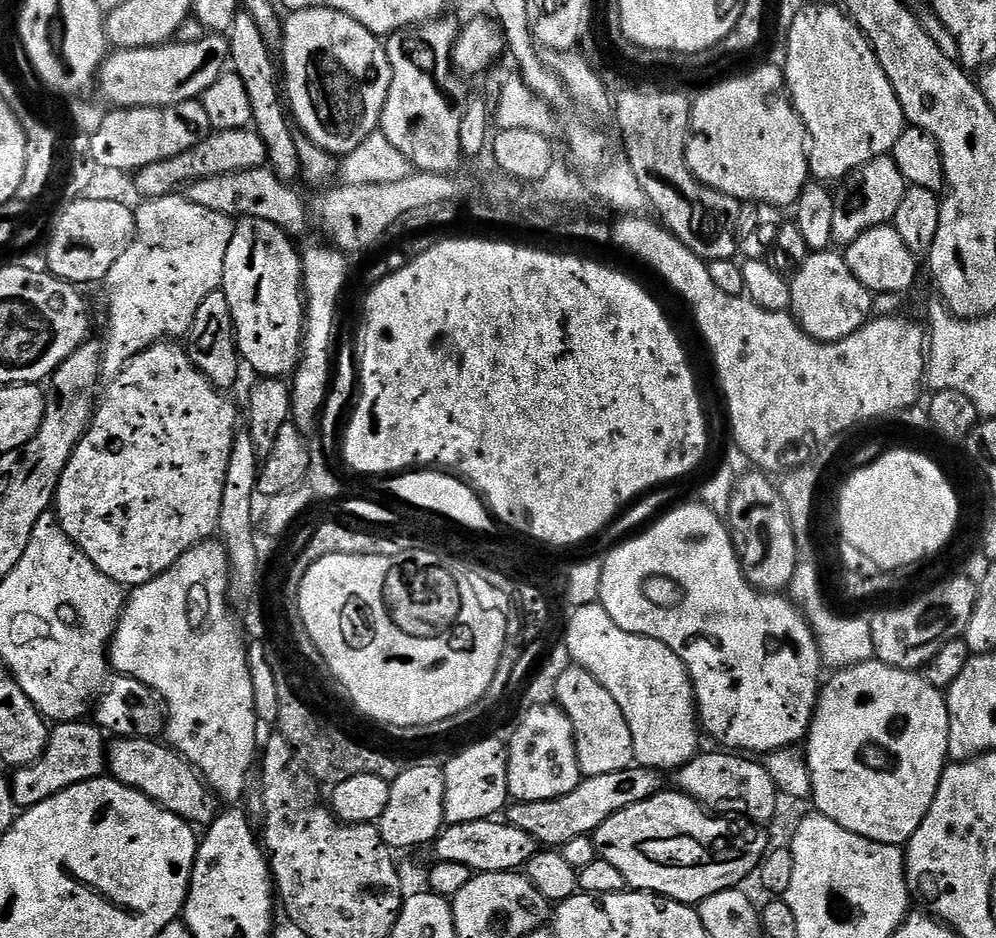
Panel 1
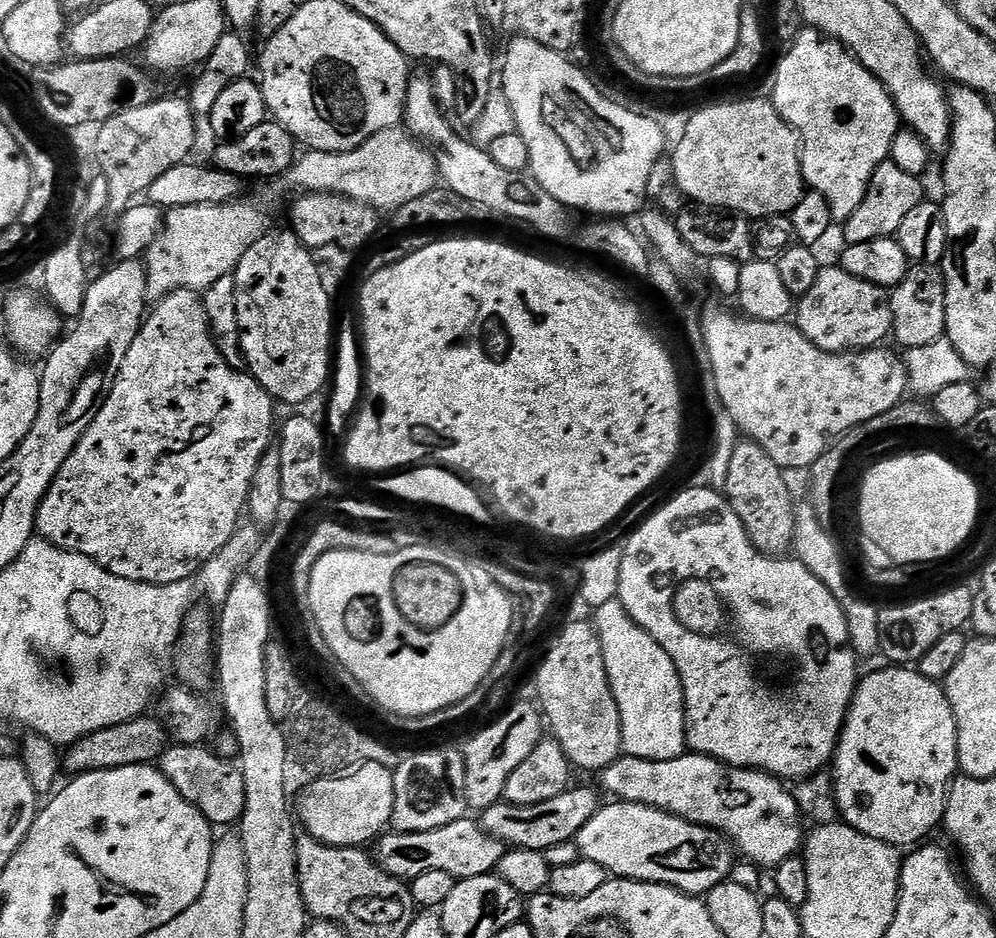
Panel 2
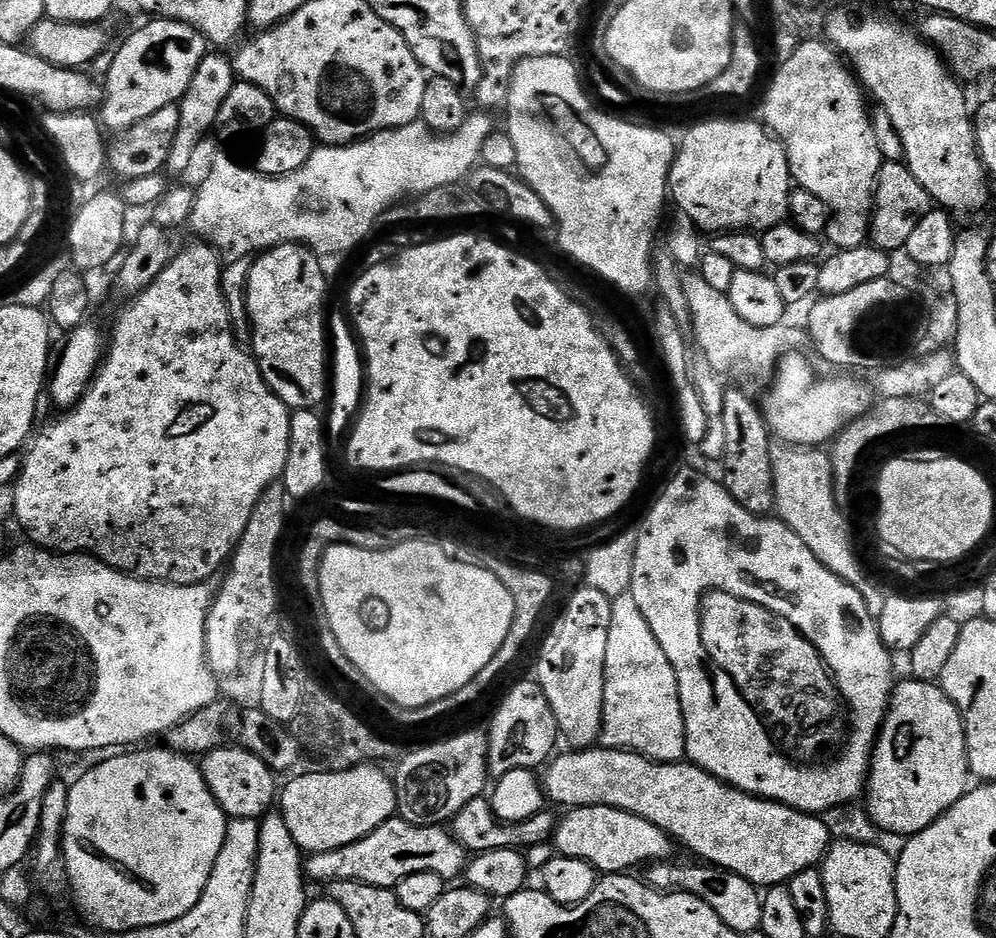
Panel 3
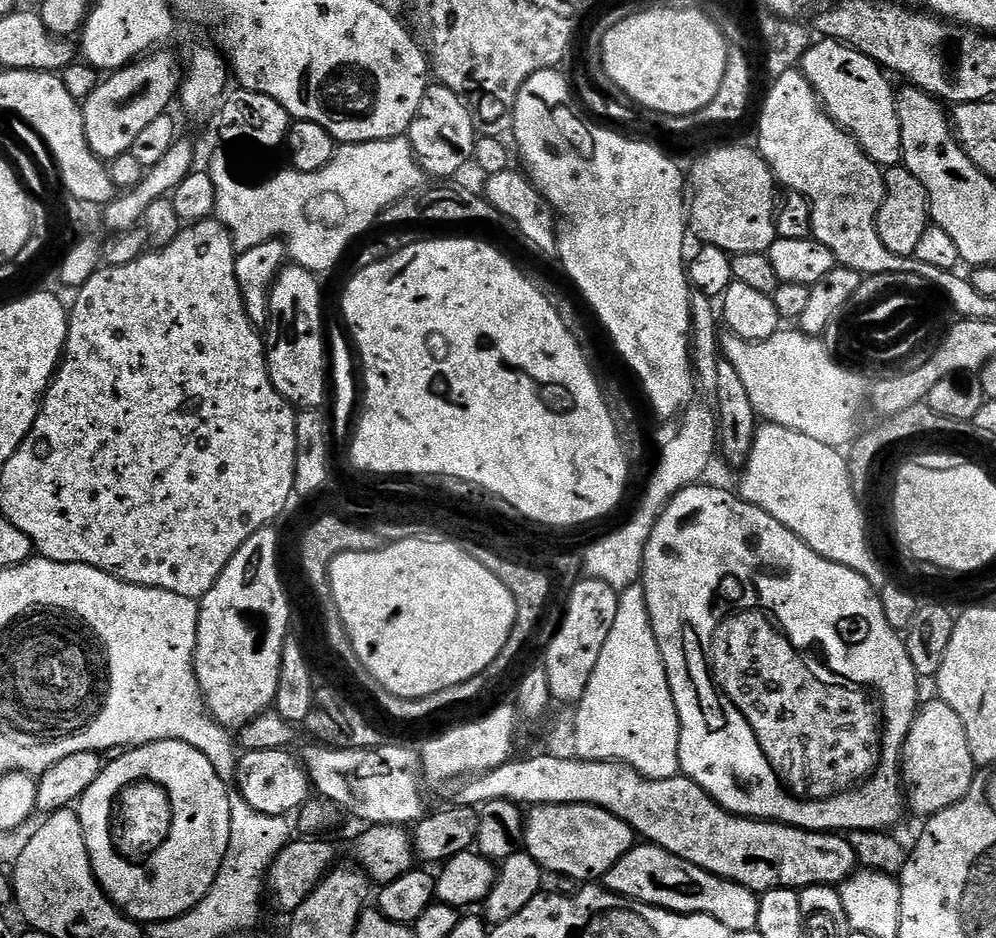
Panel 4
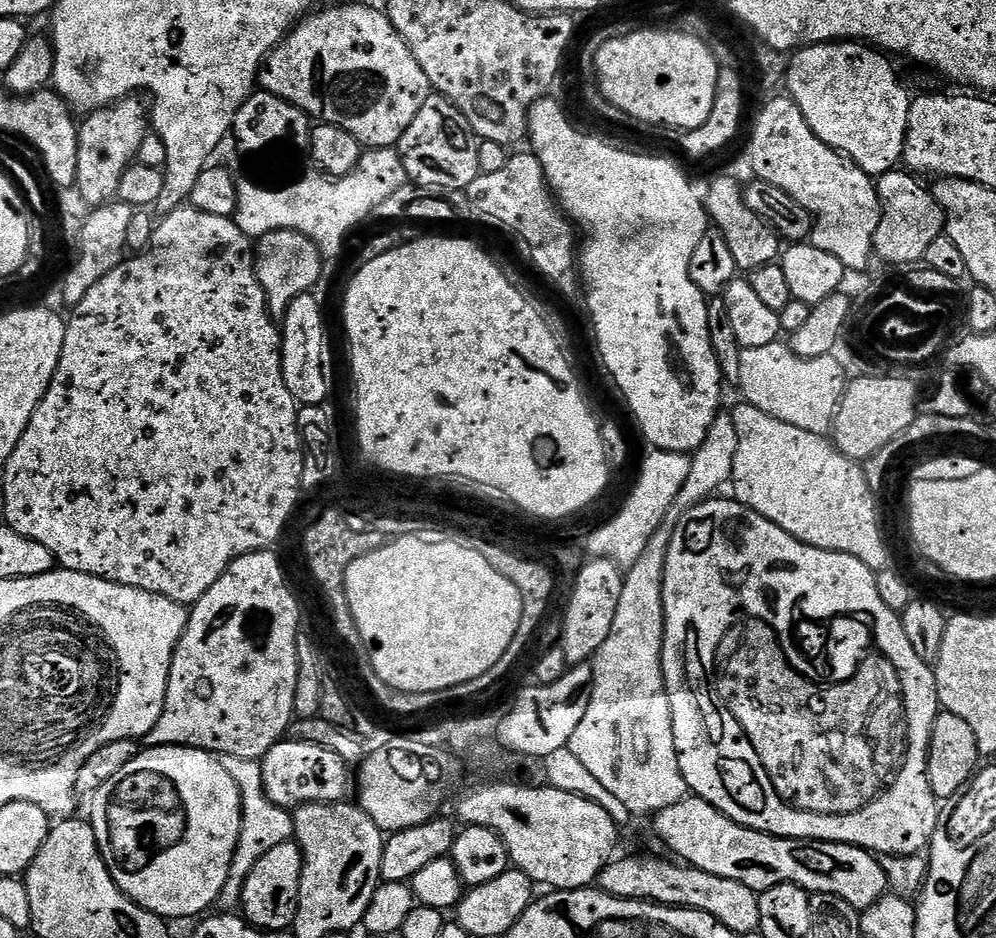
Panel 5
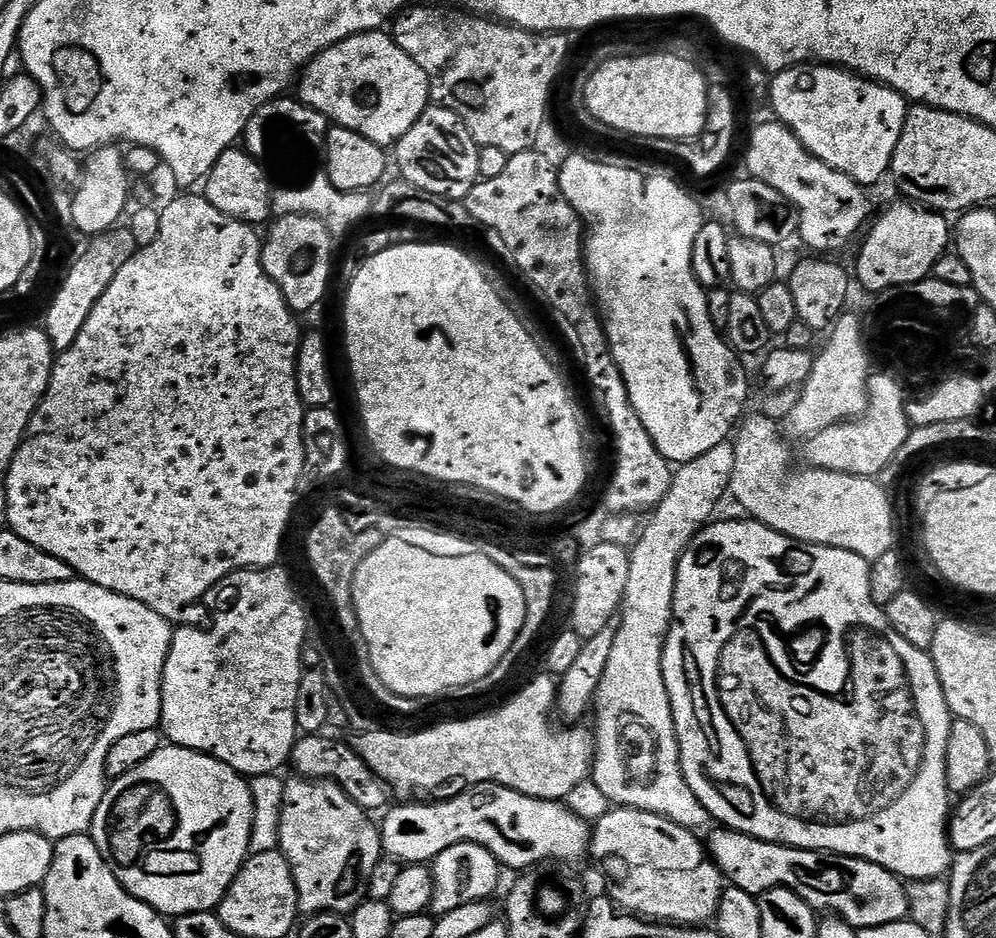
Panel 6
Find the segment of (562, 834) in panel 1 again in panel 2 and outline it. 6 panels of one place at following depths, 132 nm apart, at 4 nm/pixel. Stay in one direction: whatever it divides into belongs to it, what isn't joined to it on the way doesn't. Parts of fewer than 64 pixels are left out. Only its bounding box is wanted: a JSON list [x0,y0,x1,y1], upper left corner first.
[478,786,602,852]

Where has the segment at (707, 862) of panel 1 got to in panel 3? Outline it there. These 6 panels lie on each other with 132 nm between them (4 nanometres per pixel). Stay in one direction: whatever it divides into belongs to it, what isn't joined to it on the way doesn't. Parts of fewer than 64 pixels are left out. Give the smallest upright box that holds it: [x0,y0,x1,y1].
[554,806,674,874]

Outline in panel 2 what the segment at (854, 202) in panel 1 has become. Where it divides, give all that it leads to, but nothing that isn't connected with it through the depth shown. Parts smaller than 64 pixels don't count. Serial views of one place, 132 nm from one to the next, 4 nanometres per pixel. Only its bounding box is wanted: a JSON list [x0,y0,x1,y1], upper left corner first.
[843,158,926,245]

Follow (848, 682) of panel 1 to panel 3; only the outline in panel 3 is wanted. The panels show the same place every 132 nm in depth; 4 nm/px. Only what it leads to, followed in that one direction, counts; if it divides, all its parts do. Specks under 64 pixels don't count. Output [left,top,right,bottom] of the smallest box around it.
[866,678,970,838]

